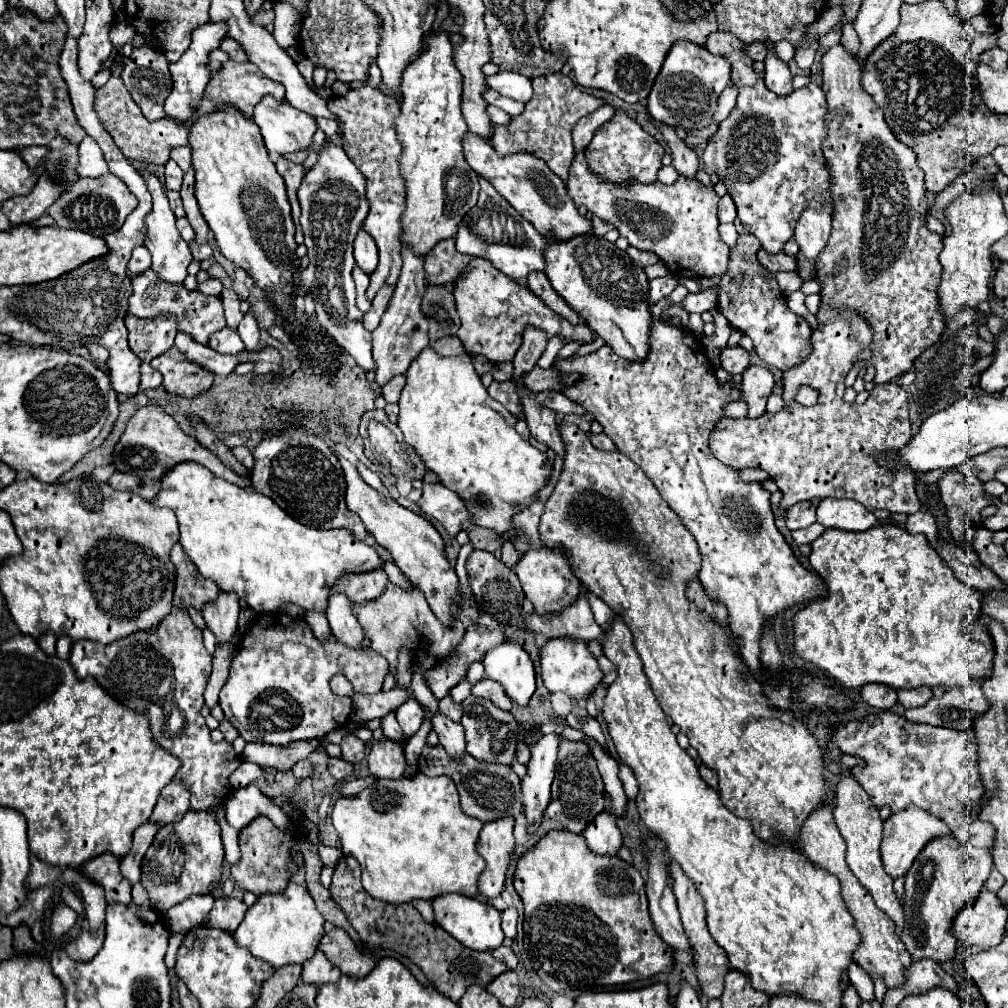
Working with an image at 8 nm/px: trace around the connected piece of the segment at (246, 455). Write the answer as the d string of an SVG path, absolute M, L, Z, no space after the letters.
M237 446L237 448L233 448L231 452L233 452L235 458L247 468L247 472L251 472L251 468L253 468L253 456L251 456L251 450L245 448L245 446Z

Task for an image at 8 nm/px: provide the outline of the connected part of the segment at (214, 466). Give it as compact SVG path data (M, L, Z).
M143 406L143 408L139 408L135 412L135 416L129 420L121 440L115 446L115 454L113 454L113 466L119 472L129 472L129 474L135 474L135 476L141 476L141 478L151 476L151 478L157 478L157 480L163 478L173 466L177 466L181 462L197 462L197 464L209 468L211 472L215 472L217 476L229 480L235 486L241 486L241 488L249 486L247 478L235 474L227 466L223 468L223 462L213 452L203 448L195 438L187 436L161 406Z

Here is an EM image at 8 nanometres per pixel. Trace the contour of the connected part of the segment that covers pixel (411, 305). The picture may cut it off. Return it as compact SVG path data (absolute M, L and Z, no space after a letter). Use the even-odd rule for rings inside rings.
M409 248L401 250L403 256L403 268L399 274L399 280L395 284L393 296L389 300L389 306L379 322L379 326L373 330L373 358L377 364L375 370L375 382L383 386L389 378L397 374L405 374L411 366L411 362L421 354L425 346L429 346L429 336L427 336L427 320L421 312L421 298L427 288L425 278L423 278L423 258L413 256Z

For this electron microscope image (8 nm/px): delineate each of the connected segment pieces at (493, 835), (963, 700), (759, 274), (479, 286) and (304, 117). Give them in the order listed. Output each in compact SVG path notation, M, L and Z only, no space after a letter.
M499 818L485 824L479 834L477 850L487 862L485 870L479 876L479 892L487 900L493 900L503 890L505 874L515 850L513 818Z
M973 680L971 686L947 690L941 698L931 698L925 706L911 708L905 718L913 724L931 724L953 730L973 730L977 716L989 710L989 700L983 696L981 682Z
M739 234L737 246L731 250L729 268L721 276L699 278L701 292L709 286L717 286L717 308L729 320L729 324L749 336L755 342L757 356L779 370L789 370L801 364L811 352L811 328L803 316L789 310L785 296L781 294L777 282L767 276L767 270L759 264L757 252L761 244L753 234Z
M471 258L469 268L465 268L463 276L457 280L453 290L457 312L461 318L461 328L457 330L457 338L463 342L465 350L473 356L485 356L493 364L509 362L513 360L517 348L521 346L523 330L527 326L539 328L547 334L547 338L563 336L567 342L593 342L595 334L585 328L585 324L571 326L567 320L561 320L561 316L549 312L529 288L517 284L515 280L509 280L503 272L497 272L487 260Z
M273 96L257 104L253 122L261 130L265 148L275 154L307 150L317 130L313 116L291 108L287 102L277 102Z

